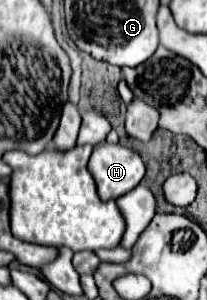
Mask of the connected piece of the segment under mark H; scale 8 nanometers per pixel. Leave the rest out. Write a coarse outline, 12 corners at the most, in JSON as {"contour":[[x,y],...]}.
{"contour":[[96,145],[88,167],[98,195],[118,199],[144,177],[140,155]]}

